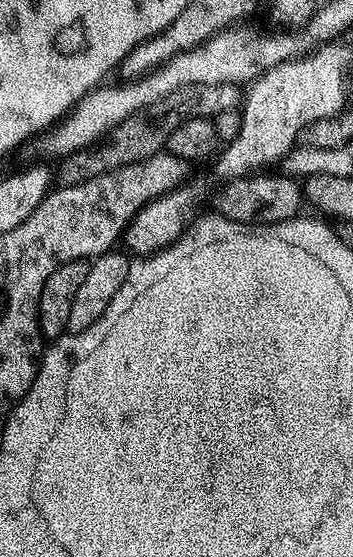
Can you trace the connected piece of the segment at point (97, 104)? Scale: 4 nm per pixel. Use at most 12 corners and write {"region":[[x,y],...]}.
{"region":[[235,25],[138,79],[99,85],[33,140],[61,161],[189,83],[246,85],[295,54]]}

